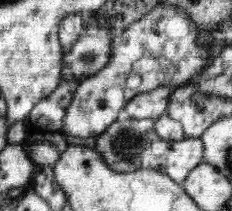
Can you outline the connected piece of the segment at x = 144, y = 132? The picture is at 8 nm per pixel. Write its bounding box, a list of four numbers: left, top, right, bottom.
[92,117,204,185]

